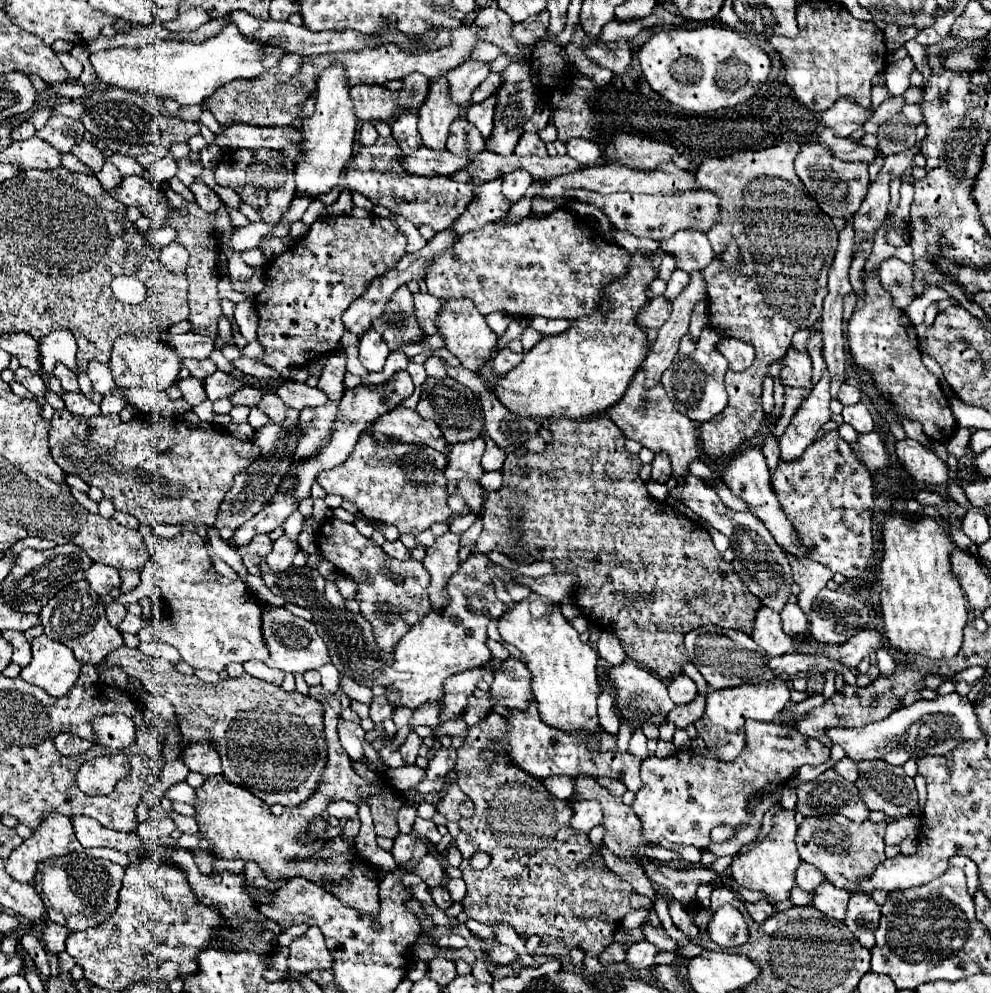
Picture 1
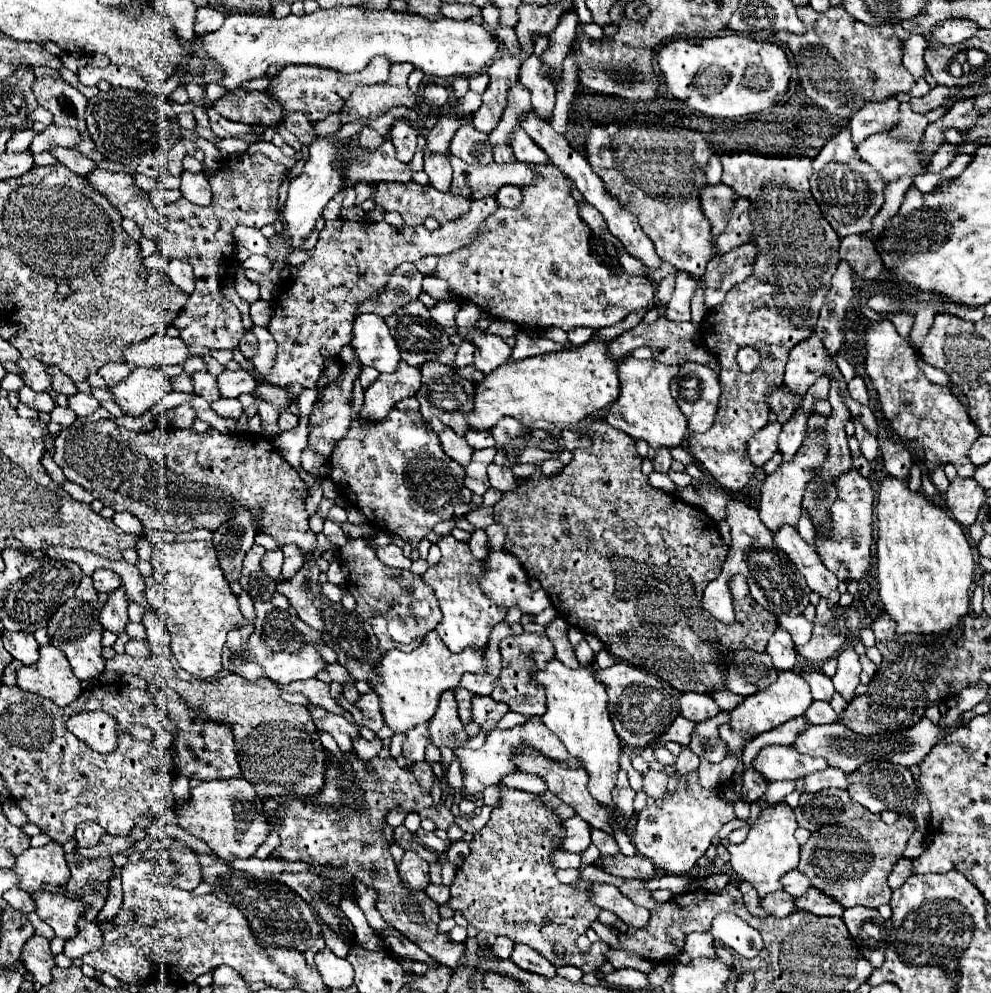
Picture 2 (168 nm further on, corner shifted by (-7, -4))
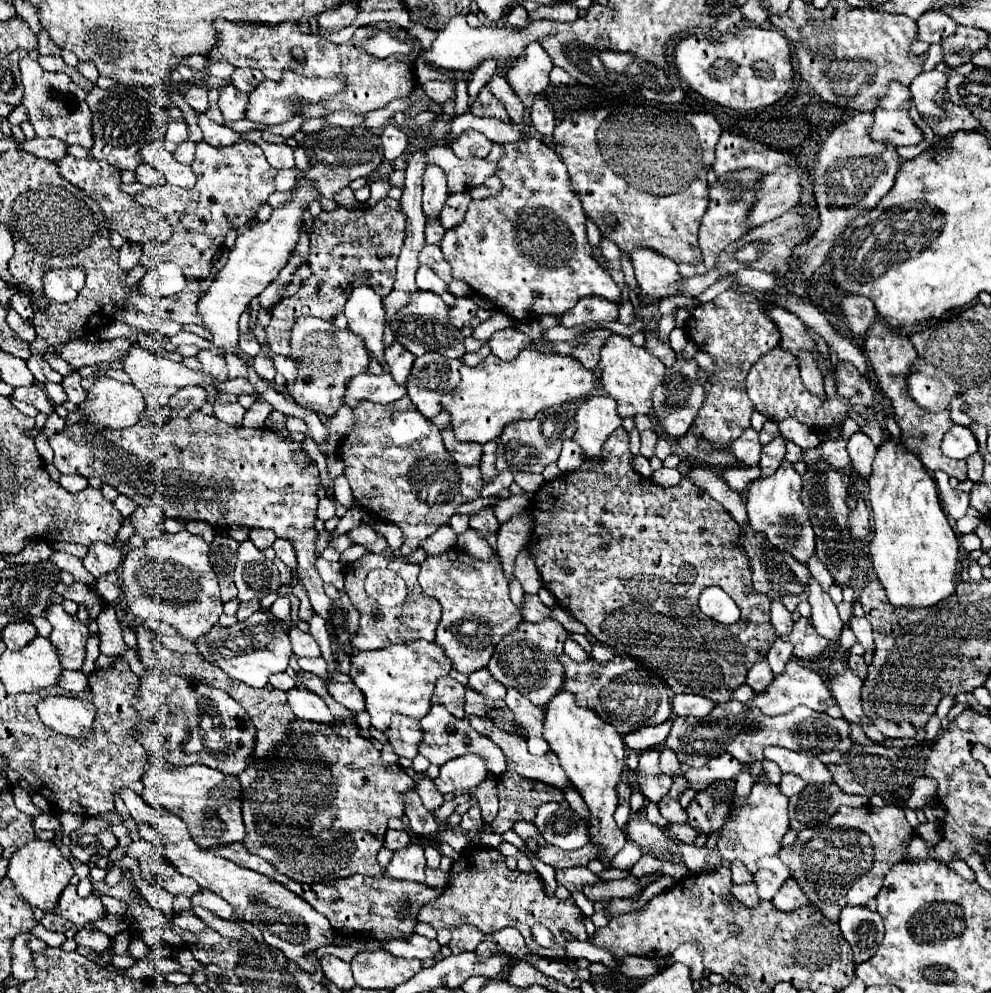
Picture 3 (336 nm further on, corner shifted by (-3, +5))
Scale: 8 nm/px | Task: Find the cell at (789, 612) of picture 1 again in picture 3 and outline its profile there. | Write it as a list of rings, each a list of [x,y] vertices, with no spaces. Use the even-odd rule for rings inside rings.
[[[772,601],[772,609],[770,609],[770,623],[772,627],[776,629],[776,633],[782,637],[782,635],[788,635],[792,631],[792,613],[786,611],[786,607],[782,607],[782,603],[778,601]]]

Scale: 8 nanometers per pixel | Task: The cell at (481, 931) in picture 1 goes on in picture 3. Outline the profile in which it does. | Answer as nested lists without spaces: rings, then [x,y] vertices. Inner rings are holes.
[[[472,925],[456,927],[452,931],[452,941],[450,941],[452,955],[462,953],[462,951],[476,951],[480,939],[482,939],[482,933],[476,927],[472,927]]]

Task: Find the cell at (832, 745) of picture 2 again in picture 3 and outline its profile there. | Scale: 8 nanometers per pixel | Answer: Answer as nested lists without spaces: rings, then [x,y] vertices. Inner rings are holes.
[[[728,701],[728,703],[718,703],[710,715],[706,715],[706,719],[686,719],[686,717],[676,717],[670,729],[670,735],[664,743],[666,749],[674,751],[680,763],[686,763],[690,767],[704,767],[710,759],[720,757],[724,753],[732,755],[734,759],[738,759],[740,763],[752,763],[752,761],[762,761],[764,759],[764,749],[774,745],[774,747],[784,747],[790,751],[798,751],[798,753],[808,753],[818,757],[824,765],[828,763],[838,763],[838,759],[854,745],[852,739],[848,737],[848,723],[844,719],[832,719],[828,713],[818,713],[818,711],[810,711],[808,707],[796,707],[792,713],[786,715],[778,715],[778,717],[768,717],[762,715],[756,707],[750,707],[746,703],[740,701]]]

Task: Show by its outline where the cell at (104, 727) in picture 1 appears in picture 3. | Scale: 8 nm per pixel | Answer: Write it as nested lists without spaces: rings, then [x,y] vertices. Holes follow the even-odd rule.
[[[44,697],[38,701],[38,715],[46,727],[68,737],[82,737],[92,731],[94,705],[74,697]]]

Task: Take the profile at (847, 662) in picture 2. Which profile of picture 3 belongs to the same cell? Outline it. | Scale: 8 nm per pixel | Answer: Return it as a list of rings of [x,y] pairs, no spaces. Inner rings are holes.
[[[846,669],[846,673],[834,677],[830,681],[830,689],[848,723],[872,725],[872,719],[862,711],[862,699],[860,699],[862,681],[850,669]]]

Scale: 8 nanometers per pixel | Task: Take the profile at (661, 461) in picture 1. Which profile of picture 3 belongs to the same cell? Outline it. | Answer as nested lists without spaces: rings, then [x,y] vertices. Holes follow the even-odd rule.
[[[650,429],[640,431],[640,455],[644,455],[646,459],[650,459],[654,455],[654,445],[658,441],[658,435]]]

